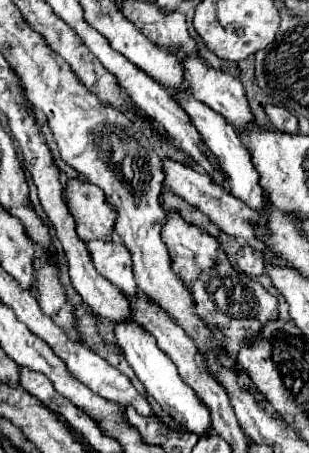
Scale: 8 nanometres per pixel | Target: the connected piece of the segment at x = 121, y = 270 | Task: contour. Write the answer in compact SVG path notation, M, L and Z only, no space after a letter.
M94 239L86 243L94 269L126 295L136 293L130 251L118 239Z

